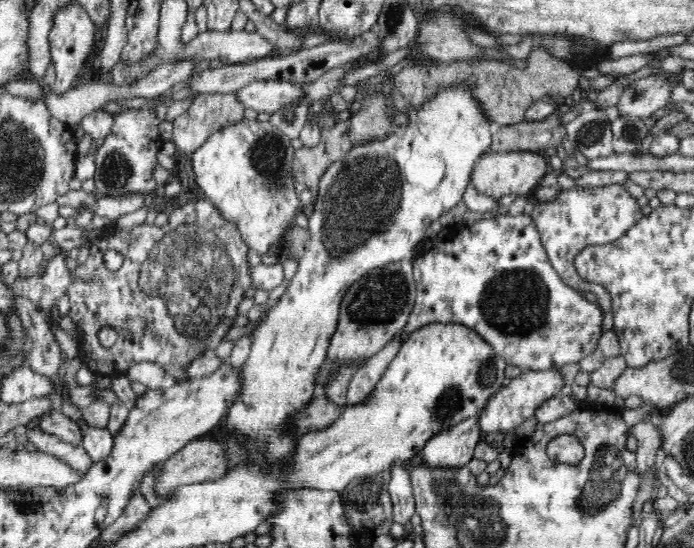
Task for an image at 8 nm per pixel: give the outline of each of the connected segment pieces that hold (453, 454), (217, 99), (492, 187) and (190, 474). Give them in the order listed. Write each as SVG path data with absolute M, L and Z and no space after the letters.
M478 413L448 430L438 432L430 438L422 448L423 462L427 466L448 468L462 468L473 459L474 449L481 442L480 416Z
M235 92L232 93L199 93L192 104L173 120L174 142L178 150L191 155L209 137L214 129L221 129L224 125L241 121L245 107L237 101Z
M510 151L483 153L472 166L472 185L479 194L488 198L501 199L514 193L517 196L531 196L542 178L551 171L549 163L537 152Z
M199 438L187 443L184 448L181 448L167 462L157 466L153 471L155 493L164 497L168 496L178 486L214 482L214 480L223 478L227 474L226 470L229 464L224 447L222 442L218 442L214 438L208 440Z

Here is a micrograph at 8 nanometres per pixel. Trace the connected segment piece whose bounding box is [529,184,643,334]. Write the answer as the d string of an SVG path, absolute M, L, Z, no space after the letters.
M622 184L588 188L576 186L571 190L560 191L552 201L535 203L529 215L540 233L549 261L560 278L580 293L593 292L596 295L597 304L604 315L602 334L605 334L613 324L610 293L602 285L584 280L577 273L574 259L584 247L614 242L614 239L626 234L626 231L643 217L638 200L632 197Z

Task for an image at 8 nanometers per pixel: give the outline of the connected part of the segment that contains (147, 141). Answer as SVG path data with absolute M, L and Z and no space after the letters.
M150 108L124 109L113 114L110 134L94 147L95 155L95 191L99 197L122 197L134 193L150 193L158 184L152 172L158 164L156 154L161 150L164 140L161 138L159 124L162 122Z

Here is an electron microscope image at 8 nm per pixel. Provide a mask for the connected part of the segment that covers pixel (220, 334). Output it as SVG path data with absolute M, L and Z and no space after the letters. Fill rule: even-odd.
M209 200L198 201L194 203L184 204L175 208L169 216L167 225L158 227L154 223L151 225L142 224L130 230L120 229L118 226L112 226L106 234L91 243L89 248L89 256L86 261L74 270L78 282L76 284L70 283L67 288L69 296L70 310L69 317L80 327L79 339L79 358L83 364L86 365L93 373L101 376L113 376L117 374L124 374L131 366L138 364L138 362L148 361L158 363L164 370L172 376L177 383L186 382L190 378L188 376L188 366L196 358L211 354L216 347L224 340L224 334L233 326L236 320L236 308L244 298L244 292L252 286L252 279L250 279L250 268L253 268L248 261L248 243L242 239L240 229L234 222L226 221L226 218L220 213L220 209L214 205L214 202ZM108 250L116 250L124 256L123 264L118 270L109 270L104 265L104 254ZM101 328L115 328L118 333L118 339L110 348L103 348L98 341L98 332Z

